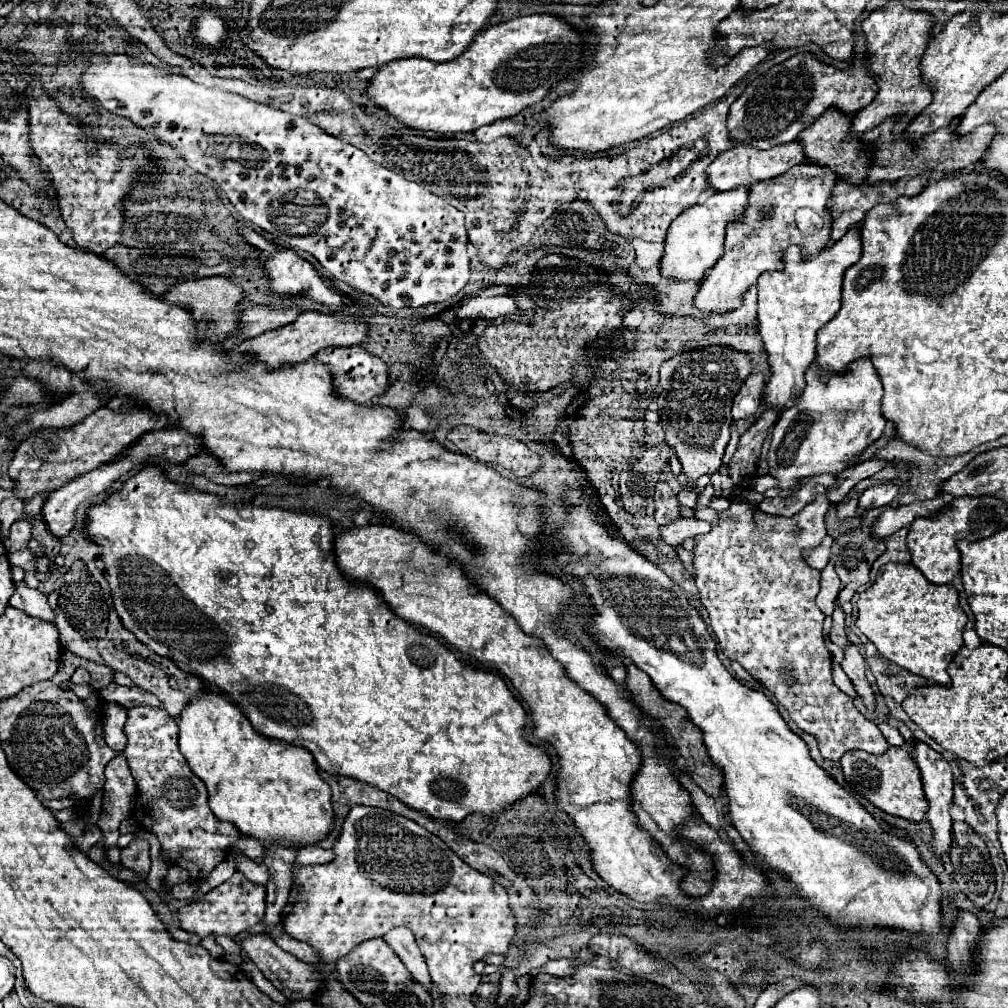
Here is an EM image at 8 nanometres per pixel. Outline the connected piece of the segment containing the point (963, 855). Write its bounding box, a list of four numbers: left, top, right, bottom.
[949,821,995,907]

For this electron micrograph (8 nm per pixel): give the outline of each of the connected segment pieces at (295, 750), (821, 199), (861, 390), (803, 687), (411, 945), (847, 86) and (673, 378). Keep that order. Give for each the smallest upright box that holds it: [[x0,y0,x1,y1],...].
[[179,689,333,847],[695,161,837,313],[767,357,885,495],[693,493,889,761],[385,927,431,989],[729,53,877,149],[659,345,753,477]]

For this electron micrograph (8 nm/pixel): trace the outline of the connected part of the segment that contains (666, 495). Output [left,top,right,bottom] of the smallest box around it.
[655,481,679,525]

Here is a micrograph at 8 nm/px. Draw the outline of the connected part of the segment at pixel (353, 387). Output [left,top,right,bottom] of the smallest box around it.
[315,345,389,403]

